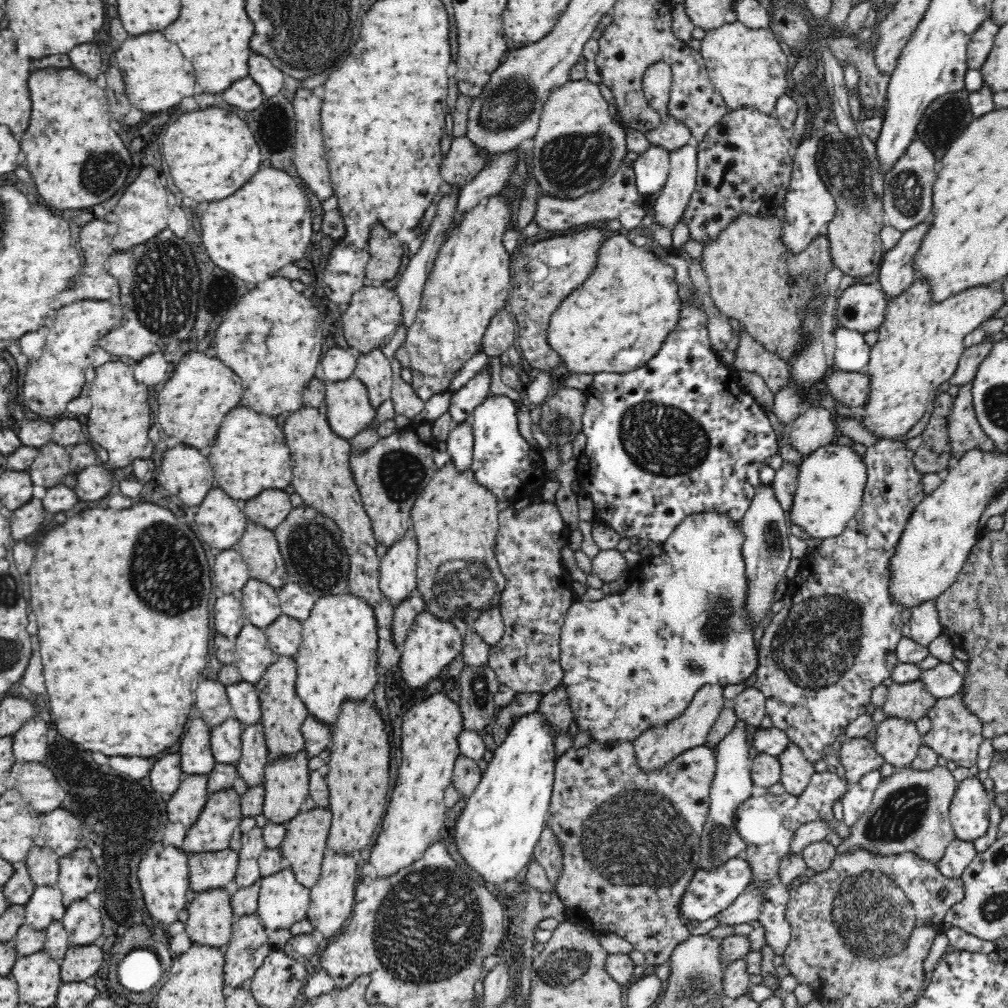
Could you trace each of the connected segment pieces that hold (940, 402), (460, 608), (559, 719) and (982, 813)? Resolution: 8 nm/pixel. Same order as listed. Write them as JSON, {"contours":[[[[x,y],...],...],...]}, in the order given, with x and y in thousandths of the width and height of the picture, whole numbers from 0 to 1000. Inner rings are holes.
{"contours":[[[[938,388],[927,395],[925,412],[914,430],[915,439],[907,448],[907,463],[915,470],[937,470],[944,461],[944,443],[940,436],[940,415],[946,395]]],[[[448,455],[435,464],[429,476],[413,493],[407,507],[409,530],[414,536],[414,586],[422,597],[422,605],[440,617],[458,615],[467,621],[477,608],[495,602],[496,587],[502,574],[492,556],[492,530],[495,524],[495,504],[492,493],[470,474],[467,464],[456,468]]],[[[558,678],[554,683],[537,692],[533,704],[540,709],[540,713],[544,715],[544,719],[550,723],[552,728],[562,726],[564,718],[569,714],[563,688]]],[[[969,770],[951,776],[941,802],[947,828],[952,833],[965,835],[980,823],[982,794],[980,786]]]]}

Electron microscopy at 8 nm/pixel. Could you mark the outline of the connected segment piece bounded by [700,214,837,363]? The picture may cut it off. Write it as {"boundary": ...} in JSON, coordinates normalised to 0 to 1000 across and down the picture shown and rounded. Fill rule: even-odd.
{"boundary":[[[734,212],[712,232],[710,238],[698,240],[698,248],[694,260],[698,272],[702,275],[704,294],[717,313],[733,317],[750,339],[760,347],[771,351],[781,360],[798,341],[798,313],[802,310],[802,302],[808,294],[821,296],[821,280],[819,274],[830,266],[822,250],[823,239],[820,233],[812,233],[796,250],[786,251],[776,241],[776,220],[774,213],[744,214]]]}

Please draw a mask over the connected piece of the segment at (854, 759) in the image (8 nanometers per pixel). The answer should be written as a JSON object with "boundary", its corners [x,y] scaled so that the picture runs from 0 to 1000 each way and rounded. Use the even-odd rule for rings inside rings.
{"boundary":[[[864,730],[844,732],[832,745],[833,756],[838,762],[839,777],[848,779],[854,770],[873,763],[877,752],[868,744]]]}

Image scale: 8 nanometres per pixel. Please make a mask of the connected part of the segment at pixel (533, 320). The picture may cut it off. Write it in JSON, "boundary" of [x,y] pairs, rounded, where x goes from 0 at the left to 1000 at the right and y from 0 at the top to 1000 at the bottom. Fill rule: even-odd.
{"boundary":[[[583,226],[563,233],[546,235],[520,244],[513,254],[511,274],[507,277],[507,293],[503,296],[504,304],[512,315],[514,341],[518,345],[517,355],[521,355],[526,363],[535,365],[537,369],[547,370],[546,365],[552,365],[556,361],[552,349],[548,349],[548,345],[544,345],[542,341],[544,315],[569,286],[573,286],[583,274],[587,274],[593,260],[595,243],[602,231],[593,226]],[[530,260],[544,264],[544,272],[540,278],[526,278],[524,264],[530,264]]]}

